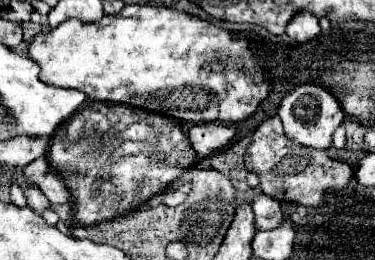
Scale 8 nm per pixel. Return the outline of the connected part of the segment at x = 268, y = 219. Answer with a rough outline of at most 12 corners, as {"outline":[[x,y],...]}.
{"outline":[[266,194],[252,200],[256,230],[282,222],[280,202]]}

